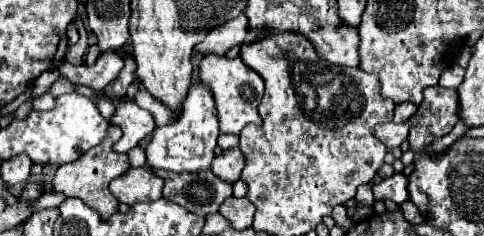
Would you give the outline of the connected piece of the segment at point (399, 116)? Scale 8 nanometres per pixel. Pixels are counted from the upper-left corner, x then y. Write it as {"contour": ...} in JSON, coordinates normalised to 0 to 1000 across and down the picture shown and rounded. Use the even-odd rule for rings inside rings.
{"contour":[[[829,432],[816,449],[812,517],[841,517],[857,475],[862,475],[862,449],[853,432]]]}

